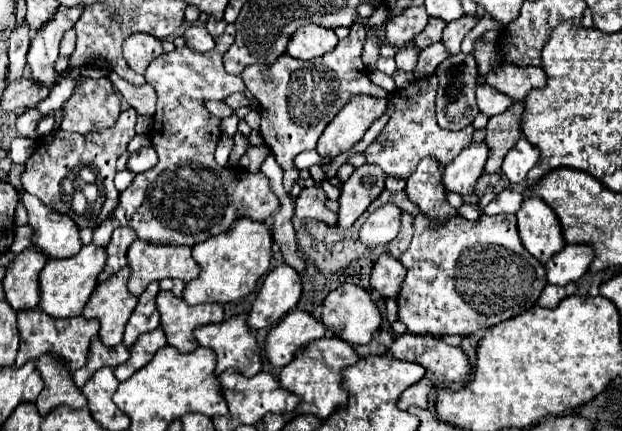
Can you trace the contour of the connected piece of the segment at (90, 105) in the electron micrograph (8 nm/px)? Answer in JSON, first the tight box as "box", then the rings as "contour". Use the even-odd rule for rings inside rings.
{"box":[62,78,120,134],"contour":[[[108,78],[84,80],[64,104],[62,130],[88,134],[110,128],[118,120],[120,100]]]}

